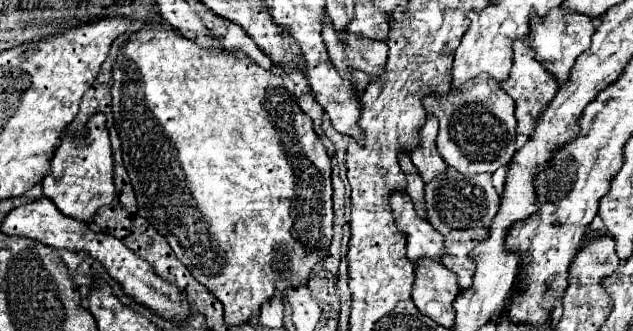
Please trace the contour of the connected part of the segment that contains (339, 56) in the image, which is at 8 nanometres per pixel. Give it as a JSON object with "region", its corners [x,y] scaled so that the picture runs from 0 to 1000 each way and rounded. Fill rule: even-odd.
{"region":[[[512,51],[509,112],[518,142],[521,184],[540,239],[562,251],[553,227],[556,208],[575,215],[585,233],[585,245],[594,245],[600,233],[600,221],[607,221],[610,178],[613,178],[613,136],[610,130],[575,124],[569,112],[556,112],[550,94],[534,100],[515,51]],[[537,106],[547,112],[547,130],[537,124]]]}

